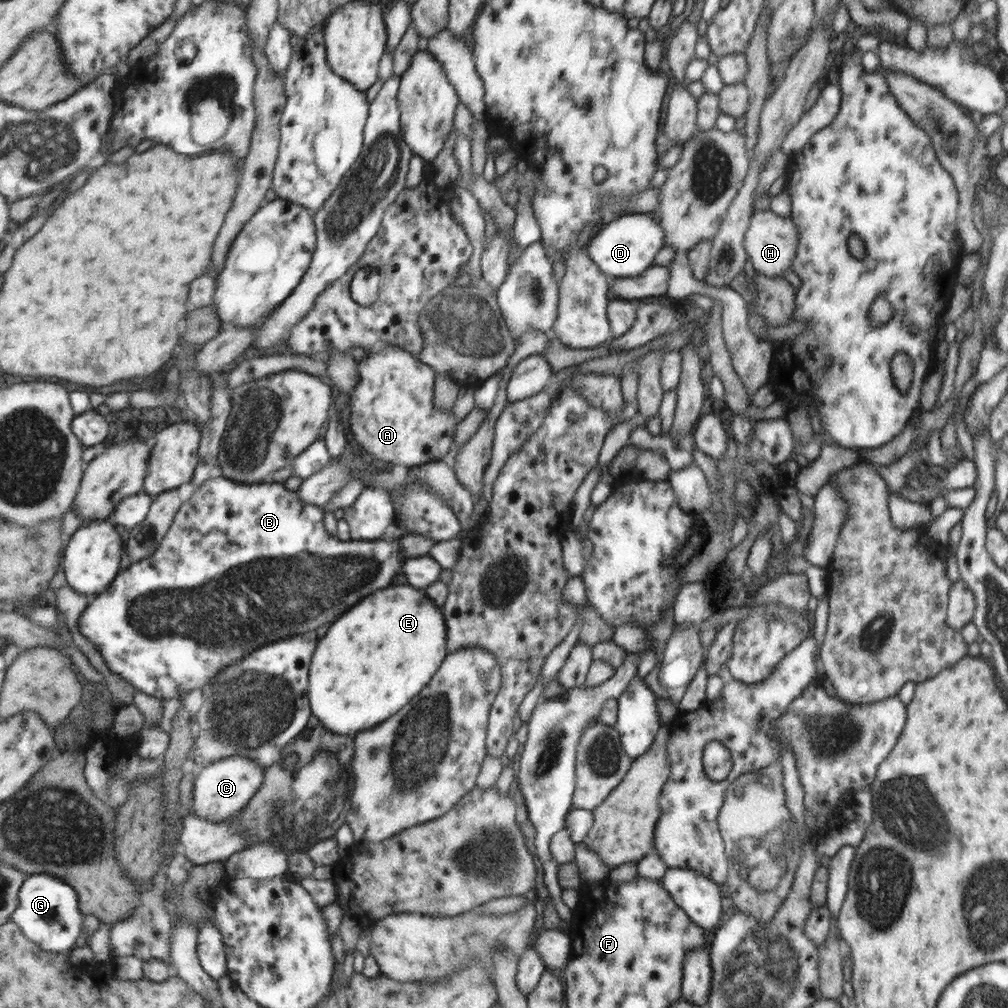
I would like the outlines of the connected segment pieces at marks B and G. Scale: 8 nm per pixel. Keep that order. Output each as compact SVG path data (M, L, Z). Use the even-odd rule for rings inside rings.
M215 477L207 480L203 486L197 488L190 499L186 500L181 506L181 510L176 514L174 523L171 525L169 532L165 535L161 546L146 559L132 563L127 569L123 569L118 578L115 578L111 587L94 598L90 606L83 612L81 619L78 621L81 634L95 645L100 651L108 668L117 673L123 680L131 684L144 693L152 694L162 699L179 698L185 693L203 688L215 677L231 666L233 662L238 662L249 654L251 650L257 650L263 644L269 644L273 640L281 640L293 634L309 632L319 626L333 622L335 618L340 618L347 613L361 598L367 597L382 589L387 589L392 585L395 572L400 570L401 562L407 558L401 555L399 541L377 539L375 542L355 542L335 540L325 528L325 510L324 506L315 503L305 503L297 490L291 491L284 483L266 481L257 484L245 484L225 477ZM235 614L241 618L239 622L239 632L235 626ZM229 640L233 644L243 644L247 646L245 652L231 652L229 650Z
M35 874L27 877L27 882L19 891L19 906L13 913L12 921L43 950L60 953L74 949L83 930L83 916L78 892L71 884L49 874Z

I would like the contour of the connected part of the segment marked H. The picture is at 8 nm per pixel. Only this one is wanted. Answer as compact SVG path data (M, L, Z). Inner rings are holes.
M757 211L749 217L749 224L742 241L742 248L746 255L747 265L751 264L753 270L767 277L783 277L784 270L791 269L791 261L794 260L794 250L797 250L795 226L790 217L781 216L771 212Z

